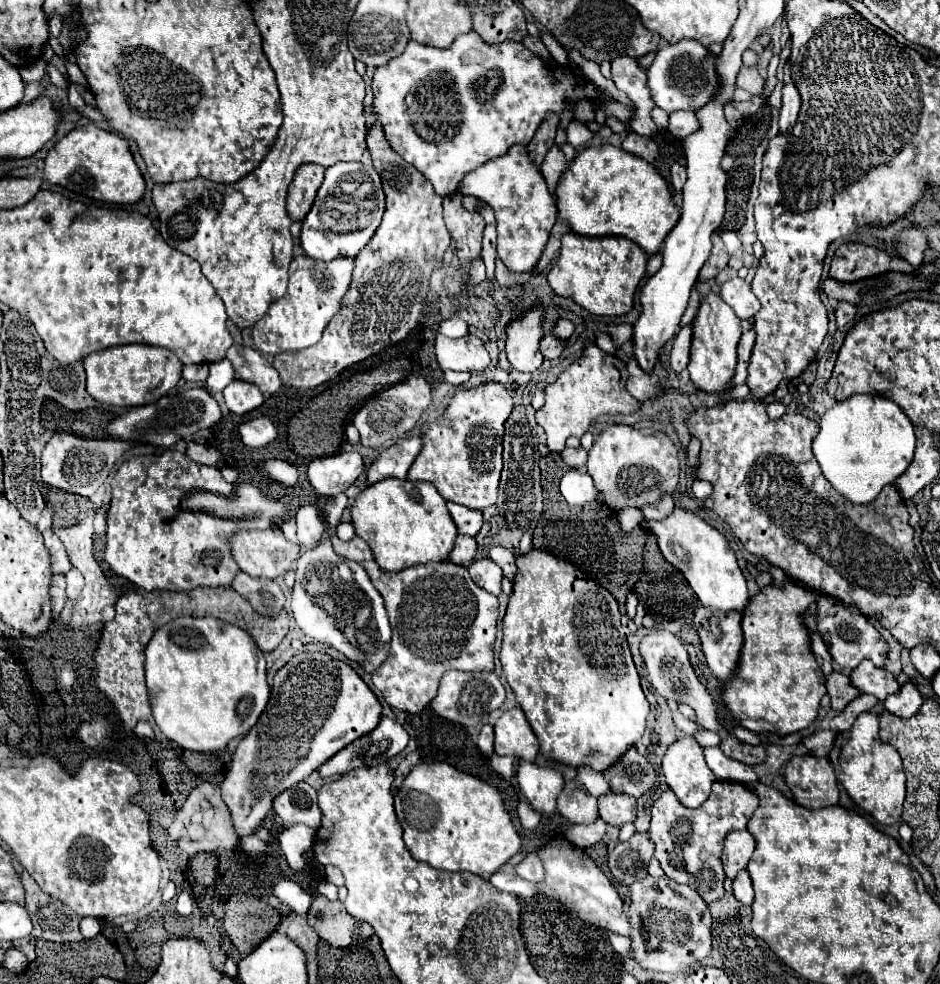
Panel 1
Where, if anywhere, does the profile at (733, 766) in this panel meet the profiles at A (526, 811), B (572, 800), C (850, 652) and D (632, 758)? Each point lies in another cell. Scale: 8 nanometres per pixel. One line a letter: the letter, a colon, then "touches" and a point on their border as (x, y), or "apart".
A: apart
B: apart
C: apart
D: apart

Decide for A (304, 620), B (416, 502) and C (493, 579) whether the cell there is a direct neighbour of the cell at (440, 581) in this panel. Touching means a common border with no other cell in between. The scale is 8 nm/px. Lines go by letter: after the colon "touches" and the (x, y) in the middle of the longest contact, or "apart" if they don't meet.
A: touches (378, 593)
B: touches (398, 570)
C: touches (479, 585)

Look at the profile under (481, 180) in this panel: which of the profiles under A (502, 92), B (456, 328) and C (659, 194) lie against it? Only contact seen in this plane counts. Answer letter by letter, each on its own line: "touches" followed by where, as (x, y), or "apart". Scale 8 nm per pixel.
A: touches (488, 161)
B: apart
C: touches (556, 207)

